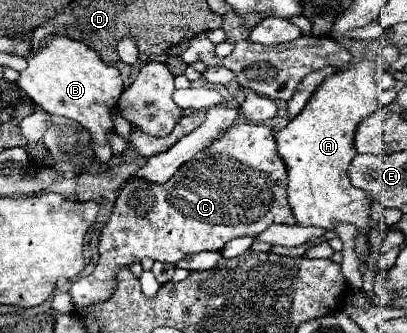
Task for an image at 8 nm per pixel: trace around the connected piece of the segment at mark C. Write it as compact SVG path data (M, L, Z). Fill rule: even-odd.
M240 122L228 128L226 134L214 140L208 150L200 152L200 156L194 156L192 160L188 160L188 164L182 164L168 180L168 184L152 184L146 180L126 182L120 188L110 220L100 234L100 260L94 272L86 278L78 278L70 288L74 308L84 310L92 304L108 300L112 290L116 288L118 270L130 268L142 258L176 264L188 254L204 250L220 252L228 240L240 236L258 236L272 224L294 224L296 218L292 216L292 208L288 208L286 180L288 174L284 168L284 160L280 160L276 152L272 130L264 124Z

